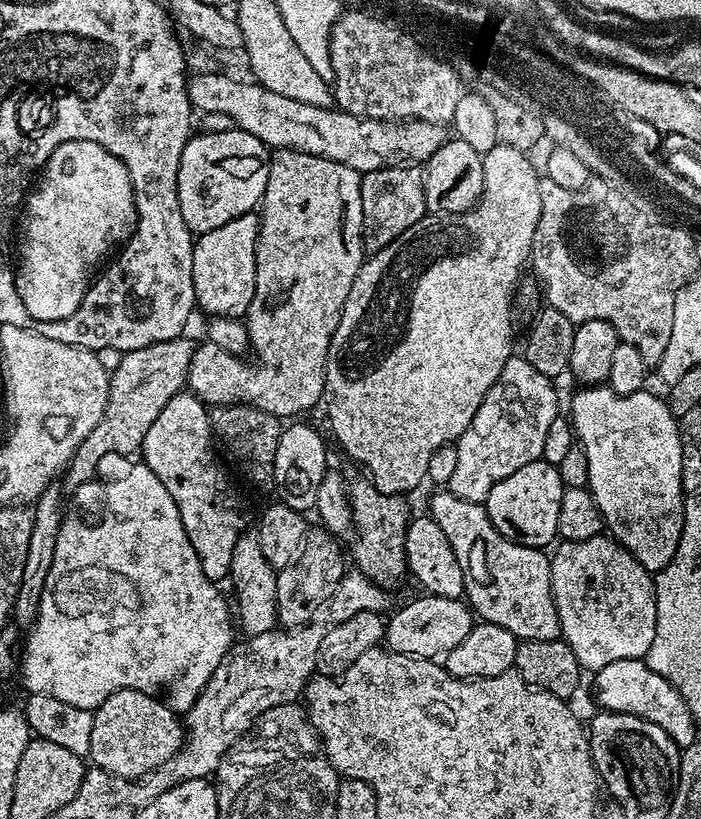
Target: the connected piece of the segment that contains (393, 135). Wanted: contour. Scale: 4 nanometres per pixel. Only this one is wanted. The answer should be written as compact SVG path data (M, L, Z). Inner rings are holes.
M200 72L188 81L188 97L197 113L217 111L230 114L235 127L241 128L246 134L254 134L269 149L279 150L290 148L299 152L325 156L334 162L342 162L358 173L382 170L388 167L404 165L423 165L450 138L450 132L445 125L426 122L425 120L370 120L363 116L355 116L349 112L337 111L335 107L322 108L310 106L306 102L294 102L294 98L282 98L282 94L274 94L274 90L266 90L260 84L244 80L231 80L228 76L219 76L216 72Z

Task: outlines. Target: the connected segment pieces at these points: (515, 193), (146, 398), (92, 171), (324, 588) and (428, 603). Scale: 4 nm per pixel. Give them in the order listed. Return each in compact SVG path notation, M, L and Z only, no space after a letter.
M498 143L484 158L484 190L475 208L459 213L455 217L456 224L444 224L445 217L440 214L427 214L416 225L410 226L397 240L378 253L369 255L354 278L354 286L350 286L350 294L346 294L346 306L342 306L342 318L332 335L324 383L323 403L328 403L328 424L336 435L341 448L354 460L361 464L372 485L387 496L404 496L412 492L420 483L425 483L430 458L442 446L455 444L460 436L474 422L474 414L478 414L478 406L482 406L482 398L498 382L502 374L502 366L514 354L512 348L512 295L516 292L516 283L520 280L520 267L529 263L534 242L534 230L538 230L538 218L542 214L542 194L540 193L541 177L536 176L536 168L528 161L529 153L514 146Z
M181 334L166 342L154 342L150 346L142 346L142 350L130 350L121 355L118 366L108 378L106 410L102 414L98 426L94 426L94 430L90 430L90 434L78 446L78 450L72 455L72 463L63 473L62 481L64 480L65 489L68 487L70 491L76 492L83 484L93 483L96 480L98 462L102 462L102 458L106 458L106 454L118 454L132 458L143 449L146 430L150 430L154 418L158 418L158 414L162 414L162 406L166 406L166 402L170 402L170 398L185 391L190 370L190 358L194 358L197 349L197 345L191 344L186 337L187 335Z
M85 140L62 142L62 146L58 146L54 150L54 154L50 154L50 158L44 163L34 187L27 193L26 203L22 208L22 216L23 212L24 241L18 244L20 260L18 256L18 267L15 269L18 298L22 298L22 306L26 306L26 310L30 310L33 320L65 320L70 318L70 314L74 314L74 310L78 310L78 306L97 275L98 269L127 241L136 228L136 203L134 202L130 174L123 162L114 154L107 152L102 146L98 146L98 142L86 142Z
M322 526L309 527L296 561L277 571L276 618L285 629L309 624L316 617L317 610L334 594L334 590L338 590L346 571L340 544L341 541Z
M420 594L417 600L402 605L392 617L387 617L386 644L391 651L404 656L418 656L421 660L440 658L470 634L473 623L474 613L463 599Z

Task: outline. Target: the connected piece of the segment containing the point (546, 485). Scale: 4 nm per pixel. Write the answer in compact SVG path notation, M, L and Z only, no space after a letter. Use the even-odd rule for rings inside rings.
M541 458L522 466L522 470L514 470L510 478L502 478L482 503L490 522L506 539L544 550L557 539L558 509L562 506L565 487L559 467Z

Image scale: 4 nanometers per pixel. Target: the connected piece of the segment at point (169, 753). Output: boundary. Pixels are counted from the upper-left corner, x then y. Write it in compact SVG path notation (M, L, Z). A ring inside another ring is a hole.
M123 688L110 694L110 698L92 712L87 759L110 774L139 781L147 772L167 764L183 748L185 739L181 717L163 700L145 692Z

